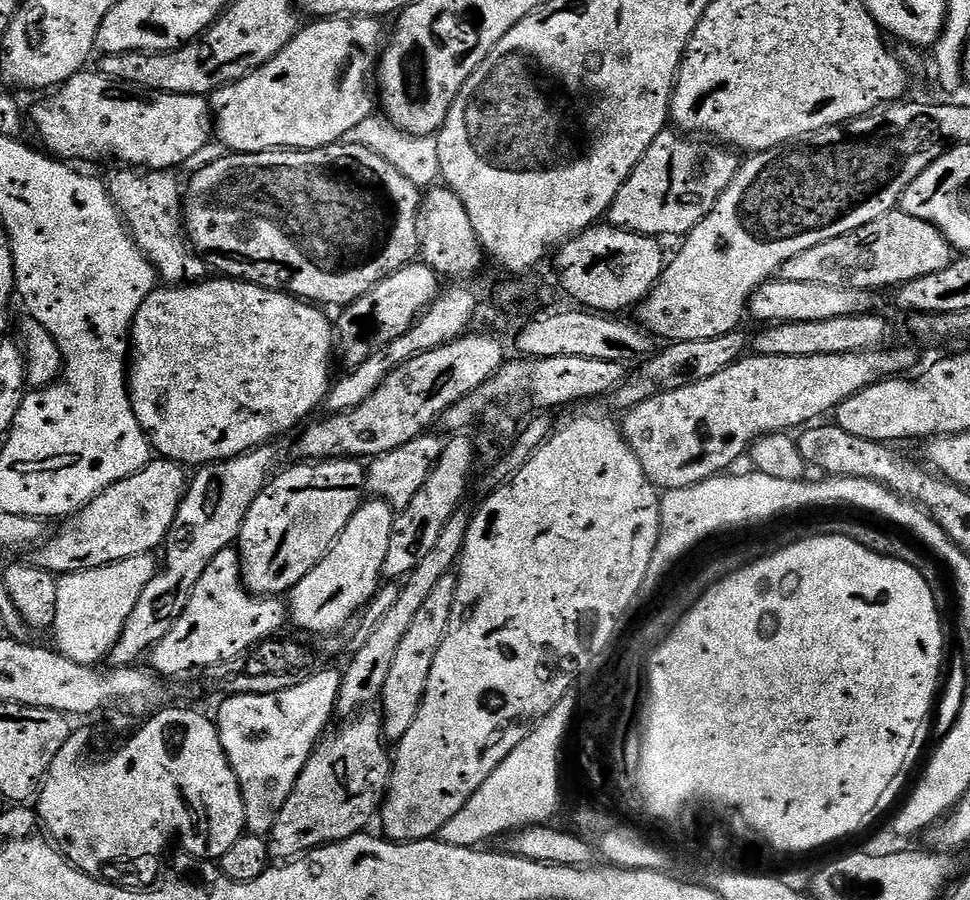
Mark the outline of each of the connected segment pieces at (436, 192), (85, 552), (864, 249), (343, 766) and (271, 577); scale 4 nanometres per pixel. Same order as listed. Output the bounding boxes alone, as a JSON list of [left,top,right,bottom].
[[421,186,486,278],[35,458,186,577],[778,210,953,293],[266,710,393,862],[238,458,366,598]]

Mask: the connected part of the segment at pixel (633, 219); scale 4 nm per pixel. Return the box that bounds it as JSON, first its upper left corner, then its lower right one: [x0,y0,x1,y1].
[606,130,741,236]

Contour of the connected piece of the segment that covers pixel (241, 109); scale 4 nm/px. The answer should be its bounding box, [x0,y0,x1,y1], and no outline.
[210,18,386,153]

